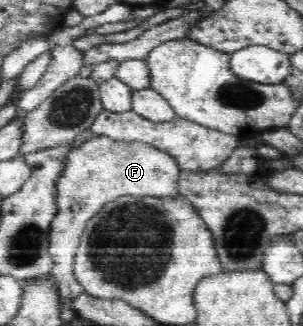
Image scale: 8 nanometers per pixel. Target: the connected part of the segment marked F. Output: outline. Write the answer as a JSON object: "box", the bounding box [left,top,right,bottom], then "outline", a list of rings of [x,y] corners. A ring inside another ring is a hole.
{"box":[49,135,181,296],"outline":[[[104,135],[79,143],[63,159],[61,179],[57,179],[55,204],[58,212],[50,226],[49,254],[53,258],[51,275],[58,290],[67,296],[85,292],[74,274],[74,259],[85,225],[107,203],[125,196],[170,198],[179,196],[181,168],[169,152],[143,142],[124,142]]]}

